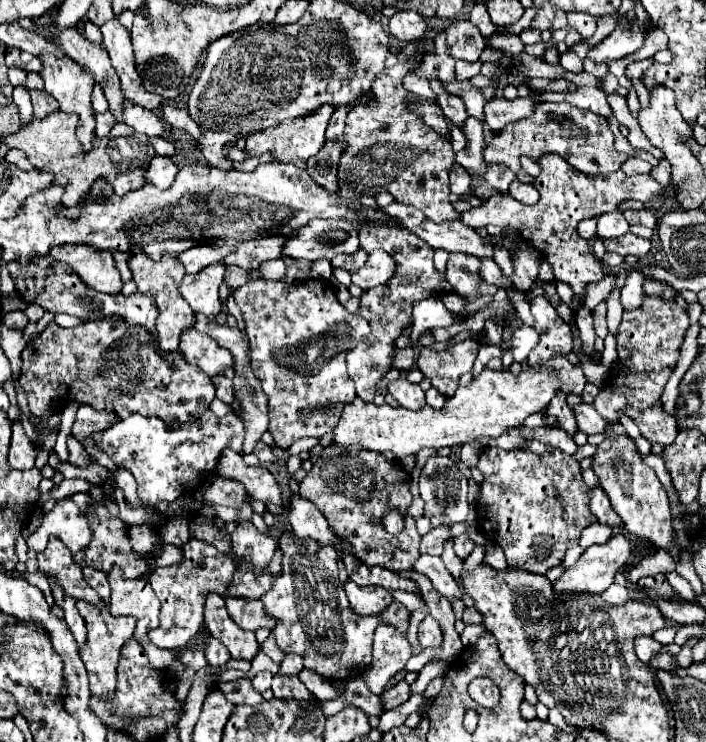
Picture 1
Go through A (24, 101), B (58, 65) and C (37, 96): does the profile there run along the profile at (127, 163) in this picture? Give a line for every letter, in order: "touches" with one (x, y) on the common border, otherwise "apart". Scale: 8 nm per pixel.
A: touches (27, 123)
B: touches (76, 131)
C: touches (47, 115)

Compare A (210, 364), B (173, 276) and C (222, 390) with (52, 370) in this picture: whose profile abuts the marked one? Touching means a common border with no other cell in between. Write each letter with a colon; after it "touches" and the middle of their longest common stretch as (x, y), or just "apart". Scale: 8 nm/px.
A: touches (194, 364)
B: touches (163, 349)
C: touches (213, 386)

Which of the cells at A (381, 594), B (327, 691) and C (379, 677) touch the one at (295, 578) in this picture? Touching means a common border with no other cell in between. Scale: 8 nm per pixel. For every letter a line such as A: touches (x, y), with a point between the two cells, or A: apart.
A: touches (356, 611)
B: touches (317, 673)
C: touches (373, 638)

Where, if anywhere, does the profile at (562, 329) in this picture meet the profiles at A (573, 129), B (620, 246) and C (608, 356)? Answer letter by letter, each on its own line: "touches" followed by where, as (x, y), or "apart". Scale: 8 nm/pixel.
A: apart
B: apart
C: apart

